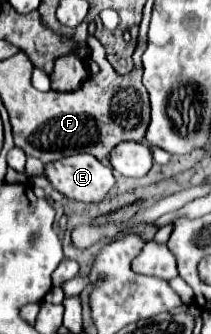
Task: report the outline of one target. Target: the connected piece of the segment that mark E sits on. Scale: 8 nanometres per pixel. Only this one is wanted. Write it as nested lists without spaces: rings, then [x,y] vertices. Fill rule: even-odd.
[[[86,153],[48,163],[44,175],[64,197],[84,203],[102,201],[114,187],[112,169]]]

